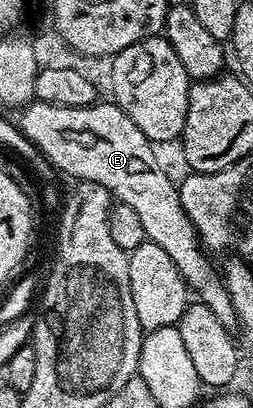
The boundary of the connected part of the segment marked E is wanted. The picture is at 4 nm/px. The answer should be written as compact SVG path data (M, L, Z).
M35 100L18 113L17 125L25 138L31 140L62 175L64 172L72 176L75 182L97 182L105 186L118 203L129 206L141 221L147 239L173 258L173 266L181 270L188 289L199 295L196 296L198 303L209 306L227 329L234 329L237 321L227 287L217 268L211 265L212 257L205 251L189 214L185 214L185 206L181 206L176 181L167 177L166 170L155 157L156 145L133 126L133 118L114 102L103 103L57 106Z

